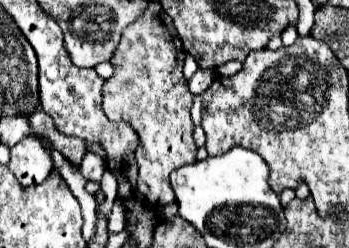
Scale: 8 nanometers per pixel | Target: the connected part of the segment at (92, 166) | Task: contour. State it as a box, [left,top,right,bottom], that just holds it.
[81,152,105,182]

